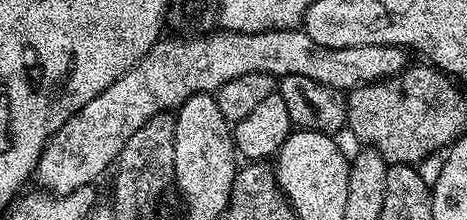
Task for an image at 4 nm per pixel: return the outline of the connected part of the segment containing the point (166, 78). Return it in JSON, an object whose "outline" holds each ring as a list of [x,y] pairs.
{"outline":[[[298,27],[274,28],[272,32],[228,32],[226,30],[212,30],[206,34],[191,34],[186,38],[175,39],[179,40],[167,40],[167,38],[158,40],[149,50],[149,54],[145,58],[141,58],[141,62],[137,66],[133,66],[125,74],[121,74],[121,78],[117,78],[117,82],[113,82],[113,86],[109,86],[109,90],[101,90],[101,94],[97,94],[97,98],[93,98],[93,102],[88,102],[85,106],[81,106],[81,110],[77,110],[77,114],[73,114],[73,118],[69,118],[69,122],[65,122],[65,126],[61,126],[61,130],[57,130],[57,134],[51,136],[51,141],[43,148],[43,153],[37,162],[33,177],[34,183],[39,183],[36,185],[38,185],[42,191],[50,192],[57,196],[67,196],[71,192],[77,191],[78,188],[94,185],[96,183],[94,180],[97,179],[107,167],[108,171],[108,169],[118,161],[125,142],[129,142],[129,138],[133,138],[133,134],[137,134],[137,130],[141,130],[141,126],[145,126],[145,122],[149,122],[149,118],[153,118],[156,112],[171,112],[172,110],[177,110],[193,94],[201,94],[202,92],[214,94],[218,88],[225,86],[225,82],[229,82],[233,78],[241,78],[241,74],[264,72],[276,78],[301,74],[305,78],[313,78],[313,82],[321,82],[330,88],[350,90],[352,88],[360,88],[363,84],[376,84],[378,80],[388,80],[390,76],[395,76],[399,72],[402,72],[409,64],[409,59],[407,60],[408,53],[397,44],[370,44],[369,46],[349,46],[348,48],[321,46],[321,42],[313,42],[313,38],[309,38],[309,34],[300,30]]]}

